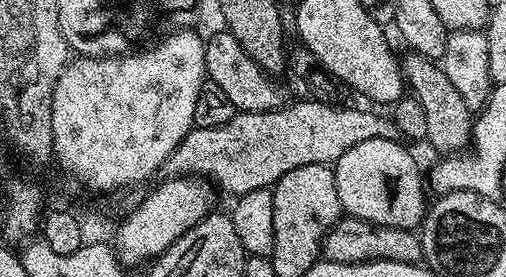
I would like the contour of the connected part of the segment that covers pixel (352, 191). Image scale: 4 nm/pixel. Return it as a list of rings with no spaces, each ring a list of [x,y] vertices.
[[[375,137],[374,139],[366,139],[366,143],[358,143],[358,147],[350,147],[350,151],[346,151],[346,155],[342,155],[334,162],[334,183],[338,187],[338,199],[340,200],[340,208],[349,217],[357,217],[358,219],[366,219],[370,223],[378,223],[382,227],[402,227],[403,229],[415,230],[417,226],[423,222],[426,212],[426,200],[424,201],[424,185],[426,189],[426,177],[420,174],[420,165],[412,158],[412,153],[408,149],[403,149],[399,145],[399,140],[390,137]]]

